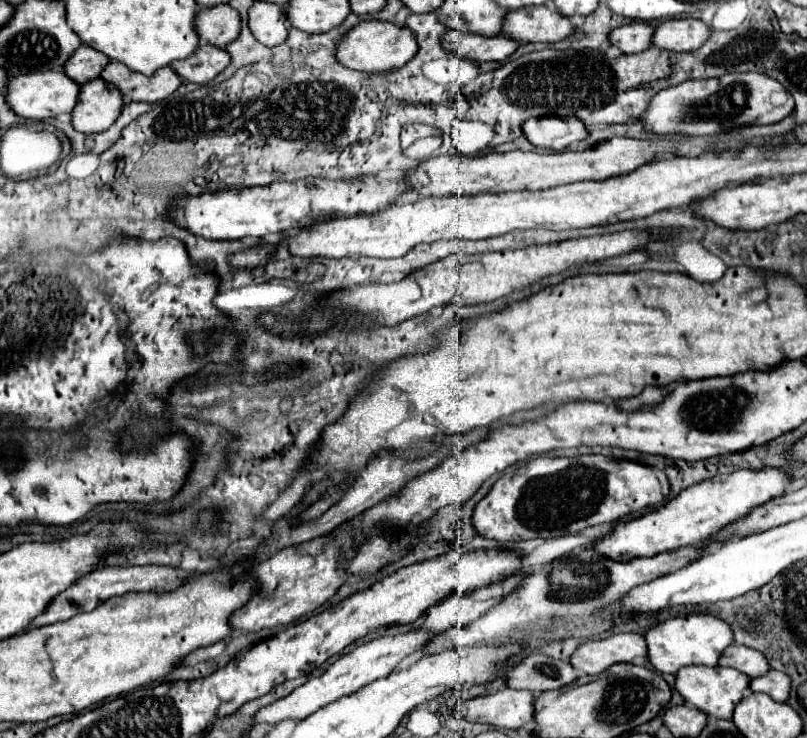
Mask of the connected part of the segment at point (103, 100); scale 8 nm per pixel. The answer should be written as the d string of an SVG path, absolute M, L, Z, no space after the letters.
M93 79L81 85L79 103L73 109L73 127L87 135L107 131L117 121L123 107L125 99L121 99L109 83Z

